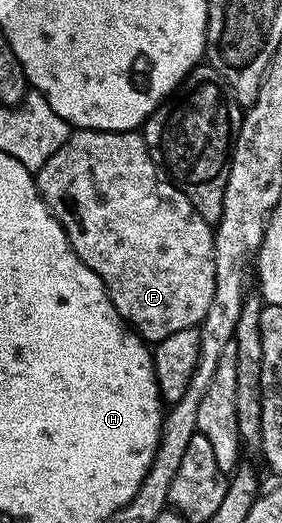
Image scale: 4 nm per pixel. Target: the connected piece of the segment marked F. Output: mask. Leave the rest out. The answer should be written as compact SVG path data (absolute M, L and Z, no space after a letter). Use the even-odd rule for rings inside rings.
M74 129L68 140L45 164L36 171L37 191L47 204L50 212L57 217L63 232L67 232L67 240L71 240L71 248L83 260L87 268L91 268L103 280L115 308L122 318L145 339L146 343L156 344L167 340L174 332L183 332L183 328L200 327L207 316L207 308L211 308L211 296L215 296L215 244L213 243L214 227L187 200L187 196L163 173L160 166L153 161L145 146L145 139L137 130L79 130Z

